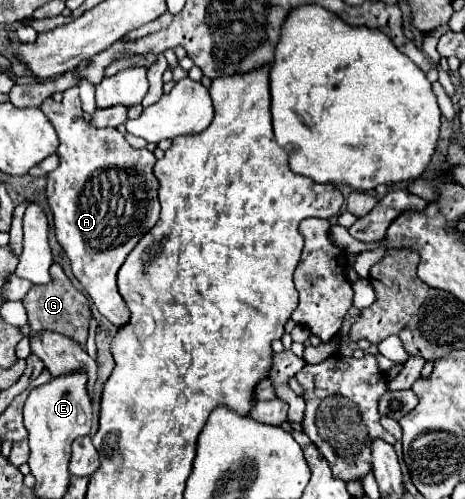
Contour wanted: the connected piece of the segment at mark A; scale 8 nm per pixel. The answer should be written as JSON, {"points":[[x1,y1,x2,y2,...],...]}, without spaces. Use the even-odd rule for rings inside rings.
{"points":[[76,87,64,91,62,103,56,103,52,97,48,97,46,101,42,101,40,109,52,121,60,139,60,147,58,147,60,165,46,175,46,191,44,191,54,217,56,239,62,245,64,253,68,255,72,263,72,271,82,283,84,293,94,301,94,305,106,319,110,319,116,327,120,327,128,323,130,311,118,293,116,273,124,263,124,259,128,257,128,253,156,225,160,217,160,201,158,201,160,183,152,171,156,157,148,149,134,149,118,129,90,127,88,121,84,121,82,117,80,95]]}

